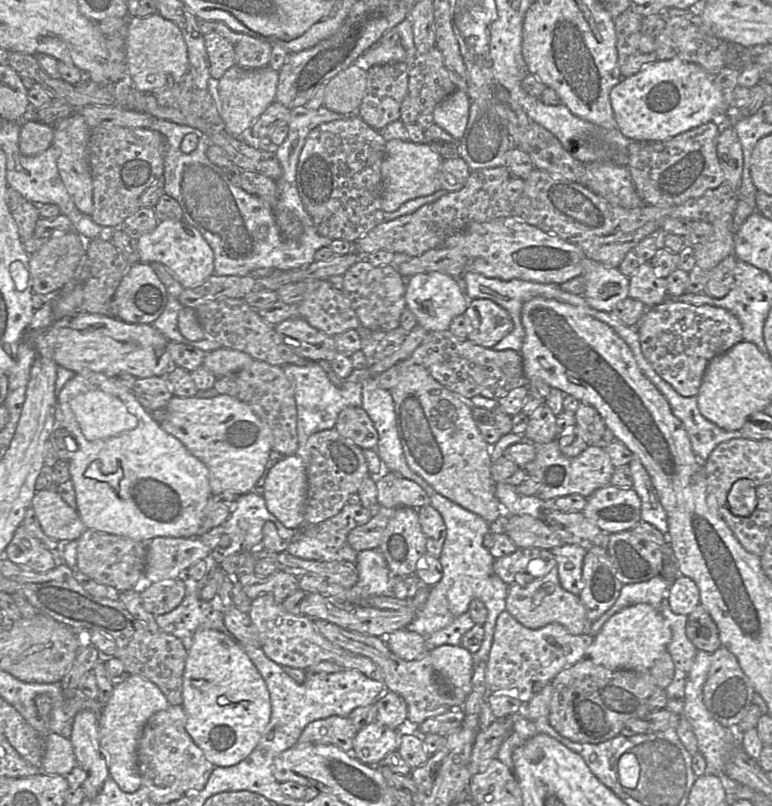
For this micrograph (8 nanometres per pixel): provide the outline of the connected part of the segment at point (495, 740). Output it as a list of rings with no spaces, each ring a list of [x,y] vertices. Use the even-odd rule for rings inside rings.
[[[511,717],[495,719],[491,725],[477,733],[472,746],[470,772],[474,775],[486,768],[497,757],[502,743],[513,731]]]

